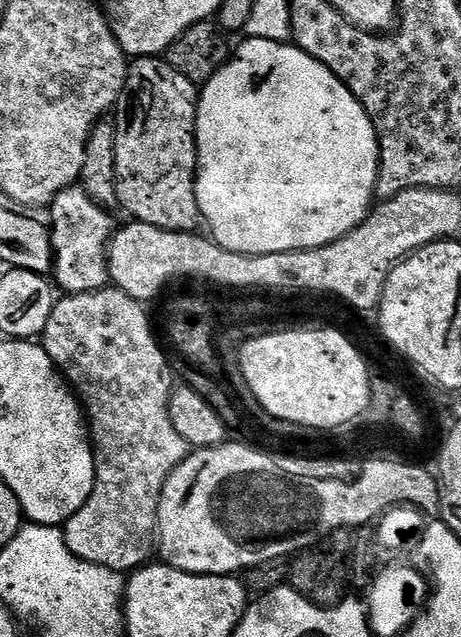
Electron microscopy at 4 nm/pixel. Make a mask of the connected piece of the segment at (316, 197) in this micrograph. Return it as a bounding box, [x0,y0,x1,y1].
[196,38,380,254]

